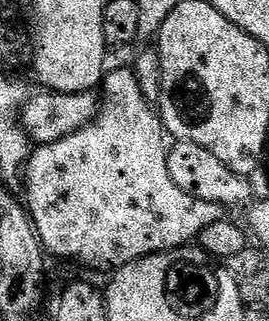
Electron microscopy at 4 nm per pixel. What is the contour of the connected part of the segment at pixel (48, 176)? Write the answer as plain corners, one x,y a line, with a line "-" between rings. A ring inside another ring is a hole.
129,66
118,67
107,70
100,84
100,106
96,116
96,121
84,125
80,130
64,137
60,141
52,141
35,146
30,152
29,159
26,160
24,168
24,179
26,175
26,199
24,206
30,216
31,223
34,224
34,230
38,236
38,242
41,243
43,252
55,255
58,259
71,259
74,263
79,263
82,267
91,267
94,271
107,271
113,273
120,267
126,267
129,263
137,263
139,259
146,258
147,255
161,255
171,251
177,251
193,244
197,240
198,234
205,226
210,226
214,222
221,220
224,215
224,209
219,203
209,203
200,201
184,189
180,189
168,177
168,165
166,164
167,144
162,144
162,135
164,128
159,112
140,93
140,85
136,81
133,70

